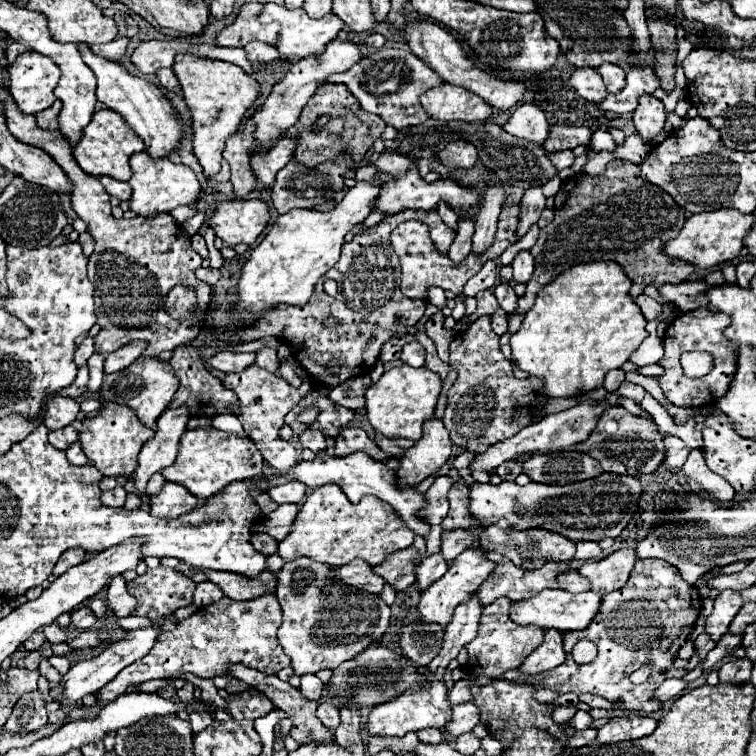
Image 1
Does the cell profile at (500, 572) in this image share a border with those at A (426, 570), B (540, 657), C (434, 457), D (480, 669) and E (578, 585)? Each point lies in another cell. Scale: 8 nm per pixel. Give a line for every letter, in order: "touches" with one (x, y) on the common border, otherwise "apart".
A: apart
B: apart
C: apart
D: touches (497, 598)
E: touches (560, 575)

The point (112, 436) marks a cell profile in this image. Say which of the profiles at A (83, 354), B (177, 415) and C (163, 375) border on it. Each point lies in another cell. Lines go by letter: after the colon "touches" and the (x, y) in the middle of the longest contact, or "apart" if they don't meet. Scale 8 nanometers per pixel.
A: apart
B: touches (139, 452)
C: touches (134, 410)

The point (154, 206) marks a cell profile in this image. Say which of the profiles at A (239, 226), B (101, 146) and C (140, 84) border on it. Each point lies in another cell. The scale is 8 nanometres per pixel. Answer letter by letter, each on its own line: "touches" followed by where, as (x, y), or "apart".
A: apart
B: touches (130, 165)
C: touches (153, 158)

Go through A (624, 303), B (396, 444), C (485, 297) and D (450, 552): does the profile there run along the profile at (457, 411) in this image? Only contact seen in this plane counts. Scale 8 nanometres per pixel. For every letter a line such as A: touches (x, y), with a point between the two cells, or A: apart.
A: touches (542, 383)
B: apart
C: touches (479, 317)
D: apart

